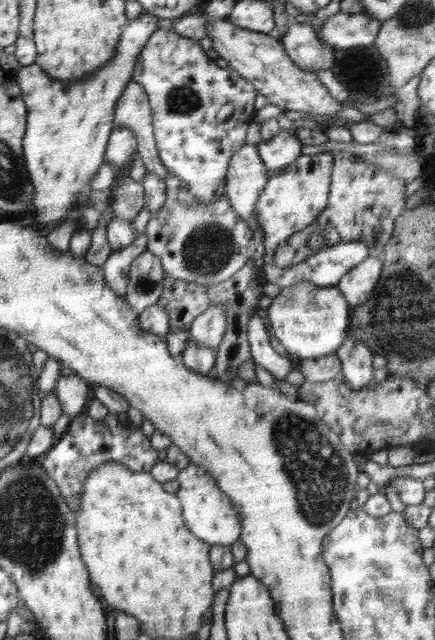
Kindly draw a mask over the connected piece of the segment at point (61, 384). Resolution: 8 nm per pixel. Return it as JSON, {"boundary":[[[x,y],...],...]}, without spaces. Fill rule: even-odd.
{"boundary":[[[73,373],[69,376],[61,376],[56,382],[54,392],[57,393],[57,399],[62,407],[62,412],[70,419],[77,417],[85,412],[89,392],[89,383]]]}

